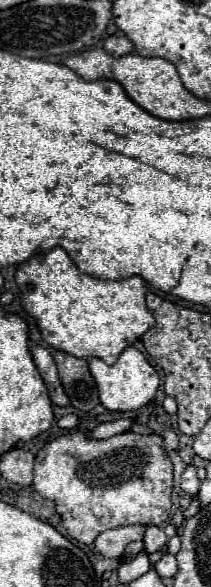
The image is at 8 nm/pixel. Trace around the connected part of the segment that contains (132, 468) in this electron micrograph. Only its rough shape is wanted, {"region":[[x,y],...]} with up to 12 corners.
{"region":[[162,438],[52,440],[34,490],[84,544],[162,526],[173,466]]}

